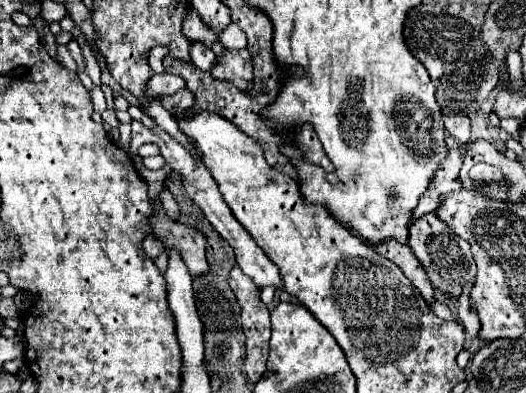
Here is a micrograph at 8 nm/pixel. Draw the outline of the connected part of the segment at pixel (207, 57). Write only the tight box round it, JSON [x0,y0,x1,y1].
[190,41,214,71]

